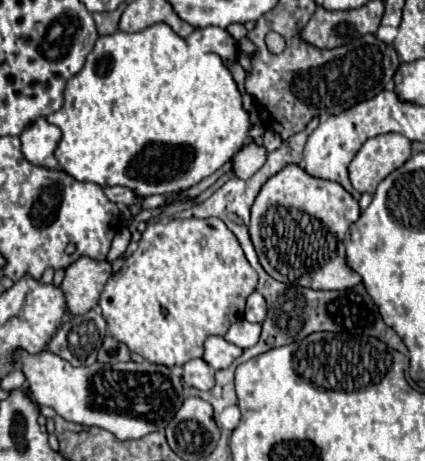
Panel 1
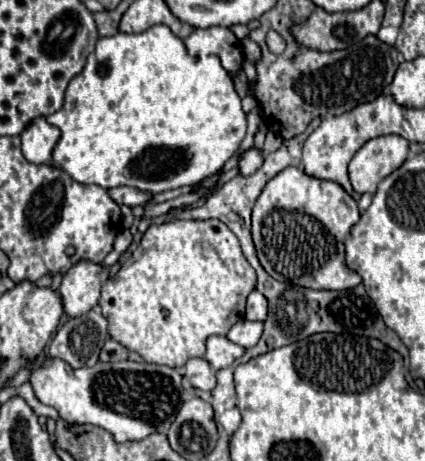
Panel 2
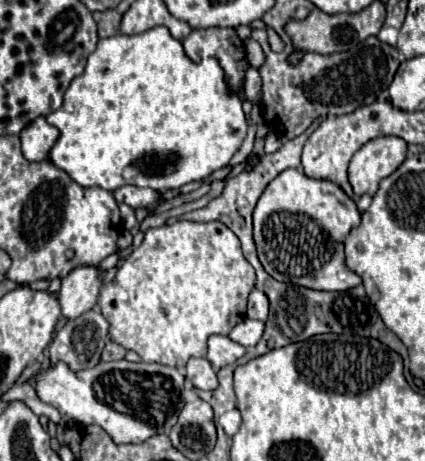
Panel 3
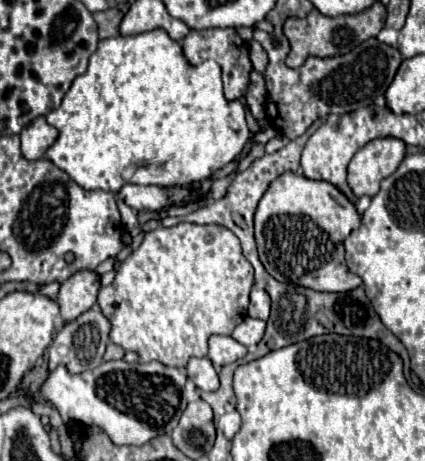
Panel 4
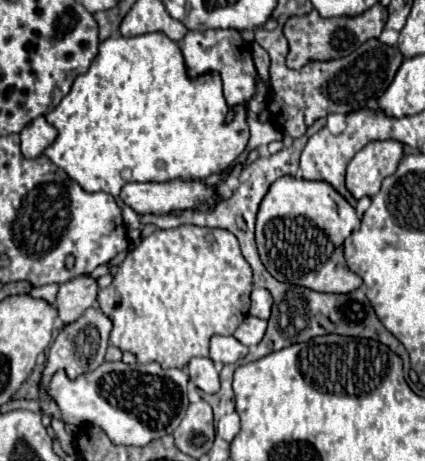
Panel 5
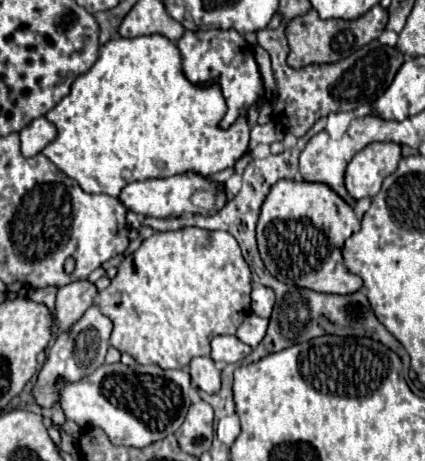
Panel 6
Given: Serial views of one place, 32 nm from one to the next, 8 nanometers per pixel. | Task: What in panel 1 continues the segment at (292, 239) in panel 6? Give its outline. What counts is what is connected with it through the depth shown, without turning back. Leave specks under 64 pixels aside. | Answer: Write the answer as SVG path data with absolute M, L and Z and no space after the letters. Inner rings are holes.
M290 164L272 176L256 196L250 220L250 238L258 252L262 268L284 284L298 284L312 290L346 290L362 282L362 278L348 268L344 256L344 236L360 216L358 202L336 182L308 176L300 166Z

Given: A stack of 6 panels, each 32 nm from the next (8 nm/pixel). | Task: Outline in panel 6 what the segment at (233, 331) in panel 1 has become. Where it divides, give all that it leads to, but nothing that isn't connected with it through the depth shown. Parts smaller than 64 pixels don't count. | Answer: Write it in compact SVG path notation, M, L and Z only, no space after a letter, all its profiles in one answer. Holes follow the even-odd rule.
M248 314L246 320L240 324L236 336L246 342L248 346L258 346L266 334L266 328L268 328L268 320L266 318L260 318L256 314Z

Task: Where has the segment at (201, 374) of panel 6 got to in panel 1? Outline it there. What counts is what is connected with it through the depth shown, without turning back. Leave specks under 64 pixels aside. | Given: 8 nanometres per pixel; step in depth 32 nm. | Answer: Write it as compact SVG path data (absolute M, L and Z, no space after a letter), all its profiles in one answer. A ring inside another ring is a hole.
M194 358L184 364L184 380L198 390L212 390L214 388L214 370L208 366L206 360Z

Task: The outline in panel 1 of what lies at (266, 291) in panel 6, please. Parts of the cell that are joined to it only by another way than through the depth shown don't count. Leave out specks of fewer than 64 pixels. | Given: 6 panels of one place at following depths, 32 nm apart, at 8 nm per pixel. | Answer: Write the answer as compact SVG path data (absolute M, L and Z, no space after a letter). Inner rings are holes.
M252 292L246 302L246 320L264 322L264 318L266 318L266 300L260 292Z

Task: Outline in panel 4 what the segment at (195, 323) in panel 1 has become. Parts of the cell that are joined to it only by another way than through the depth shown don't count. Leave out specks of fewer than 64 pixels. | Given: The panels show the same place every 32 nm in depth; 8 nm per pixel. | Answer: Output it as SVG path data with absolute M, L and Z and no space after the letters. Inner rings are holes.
M182 222L172 228L156 228L148 232L142 244L120 264L110 286L100 288L98 304L104 316L112 322L110 340L140 356L140 362L158 360L164 366L182 368L192 356L208 354L208 338L212 334L230 336L244 320L250 302L254 272L242 256L240 242L228 228L198 226Z

